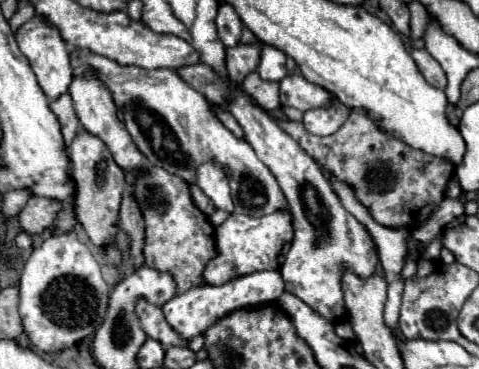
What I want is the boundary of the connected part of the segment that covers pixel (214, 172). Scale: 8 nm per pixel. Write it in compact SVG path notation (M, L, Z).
M203 162L197 168L197 186L213 200L219 210L233 212L233 202L229 194L229 180L223 168L215 162Z

